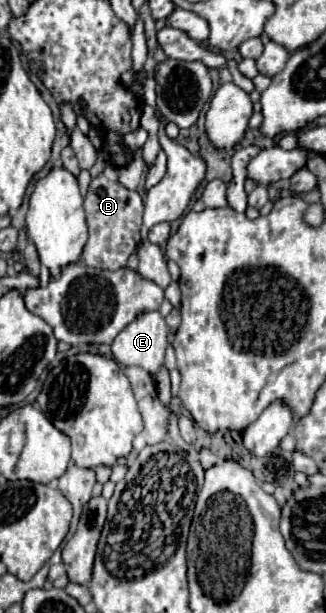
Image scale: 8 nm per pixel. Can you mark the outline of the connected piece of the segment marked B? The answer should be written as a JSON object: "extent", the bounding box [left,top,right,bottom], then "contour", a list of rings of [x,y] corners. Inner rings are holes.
{"extent":[82,165,142,271],"contour":[[[108,165],[96,179],[92,179],[88,195],[84,197],[84,209],[86,209],[86,223],[90,229],[88,243],[82,253],[82,261],[88,267],[96,269],[108,269],[116,271],[126,267],[128,257],[136,251],[140,237],[140,225],[142,225],[142,199],[136,191],[128,191],[118,185],[116,181],[118,167]]]}

